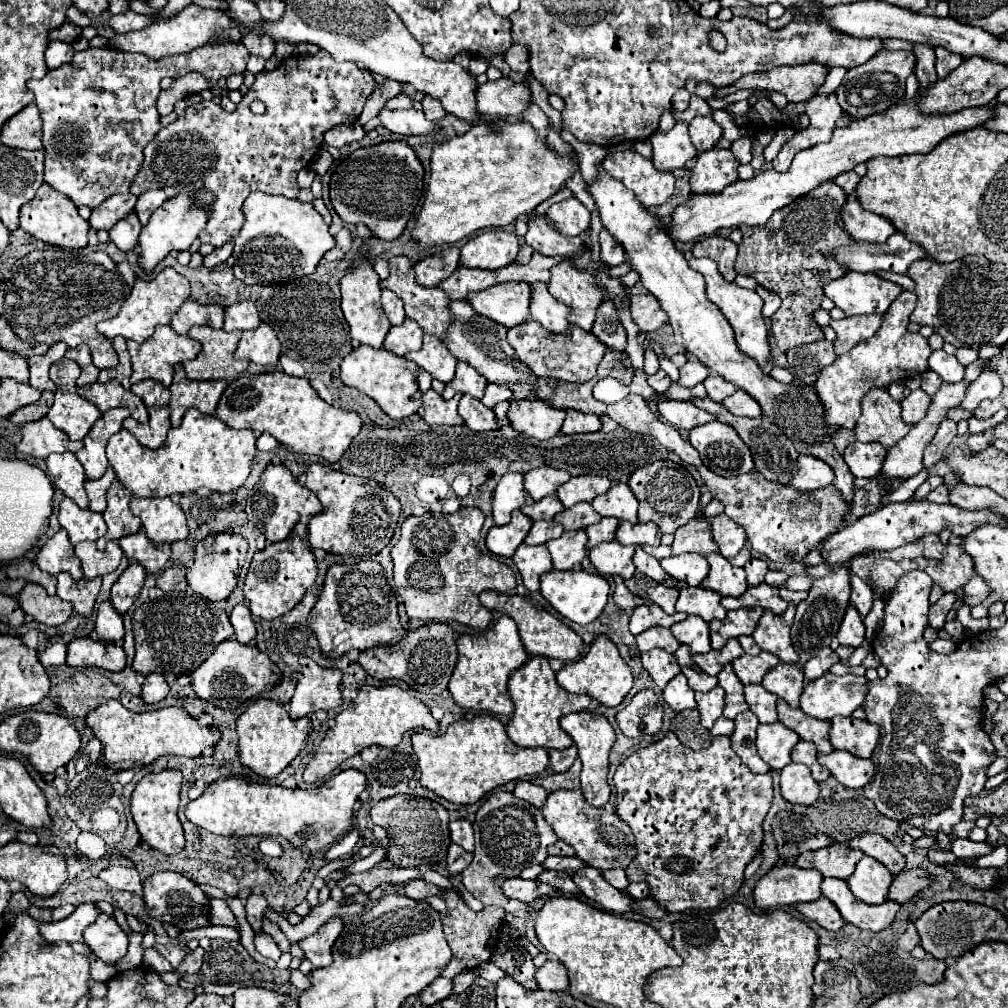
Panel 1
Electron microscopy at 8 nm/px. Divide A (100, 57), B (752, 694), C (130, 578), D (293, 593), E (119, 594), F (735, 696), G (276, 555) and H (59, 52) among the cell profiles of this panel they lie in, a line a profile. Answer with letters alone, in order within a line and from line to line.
A
B
C E
D G
F
H

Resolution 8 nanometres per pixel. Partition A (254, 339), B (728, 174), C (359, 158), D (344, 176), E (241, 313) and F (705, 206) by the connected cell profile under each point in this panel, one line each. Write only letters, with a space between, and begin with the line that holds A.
A
B
C D
E
F

